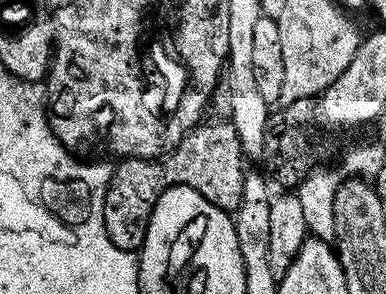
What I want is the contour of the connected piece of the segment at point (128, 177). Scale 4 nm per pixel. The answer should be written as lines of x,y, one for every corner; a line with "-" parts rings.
218,118
200,122
184,136
176,148
162,158
137,160
123,158
114,165
111,181
105,190
103,221
105,230
113,242
126,252
138,253
149,226
149,218
155,209
157,198
174,184
197,190
213,206
222,212
233,214
241,206
245,155
237,130
225,120

